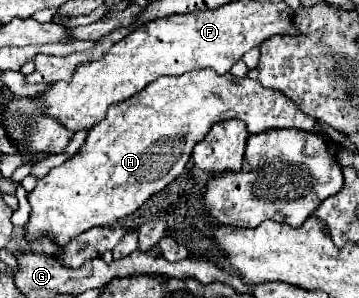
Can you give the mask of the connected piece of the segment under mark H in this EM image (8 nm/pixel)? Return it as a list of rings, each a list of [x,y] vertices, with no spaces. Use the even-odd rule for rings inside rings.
[[[201,68],[195,72],[185,72],[175,78],[173,76],[157,78],[137,96],[113,104],[107,110],[107,116],[101,122],[97,122],[95,128],[89,130],[87,142],[81,146],[81,150],[61,166],[49,170],[47,176],[37,180],[35,190],[29,192],[29,204],[33,210],[29,222],[23,228],[25,240],[31,242],[39,238],[49,238],[57,246],[65,246],[69,244],[69,240],[73,240],[75,236],[93,226],[111,226],[115,220],[133,214],[151,194],[163,190],[169,182],[173,182],[179,174],[183,174],[193,146],[205,138],[205,134],[215,122],[231,118],[243,120],[249,128],[249,134],[259,134],[271,128],[299,128],[327,136],[321,124],[313,120],[313,116],[305,116],[305,112],[301,112],[301,108],[297,108],[293,100],[283,96],[283,92],[263,88],[259,80],[251,80],[249,76],[241,78],[239,82],[229,72],[221,76],[209,68],[205,70]]]

